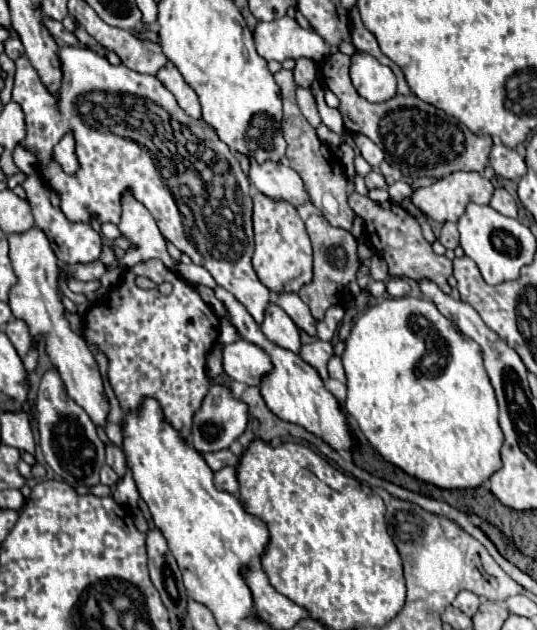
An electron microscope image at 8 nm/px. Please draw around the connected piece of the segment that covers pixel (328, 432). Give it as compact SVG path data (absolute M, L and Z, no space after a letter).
M216 286L214 288L216 298L226 306L230 324L238 330L240 338L244 338L246 342L252 342L256 346L260 346L272 360L272 370L268 374L262 376L260 382L260 394L266 402L266 406L280 418L292 424L298 424L302 428L306 428L308 432L316 434L318 438L322 438L326 444L330 444L334 450L350 450L352 448L352 436L350 436L350 428L346 424L346 418L340 410L340 404L336 402L336 398L324 388L318 372L306 364L298 354L276 346L274 342L270 342L258 328L258 324L254 322L254 318L250 316L250 312L234 298L234 294L230 294L226 288Z

